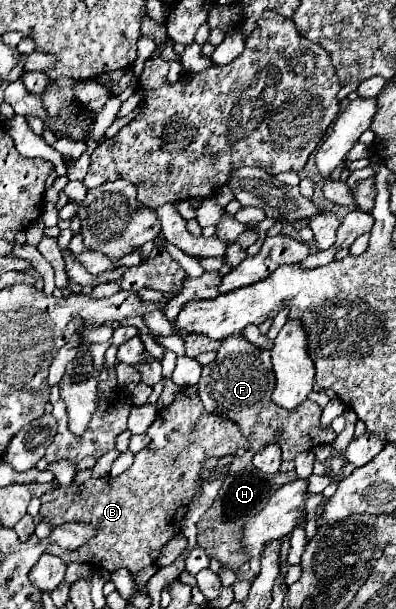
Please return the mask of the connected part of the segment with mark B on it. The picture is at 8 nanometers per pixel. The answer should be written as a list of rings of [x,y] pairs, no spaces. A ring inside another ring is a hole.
[[[197,386],[185,388],[177,394],[175,402],[169,408],[159,410],[155,422],[149,426],[147,436],[151,438],[149,446],[145,446],[141,452],[135,454],[133,466],[123,472],[117,478],[105,476],[105,478],[89,478],[85,484],[77,486],[71,484],[69,488],[57,488],[53,492],[43,494],[41,498],[41,518],[51,524],[53,528],[71,520],[87,520],[95,528],[95,538],[91,538],[85,546],[79,550],[69,552],[58,545],[50,544],[45,553],[59,556],[63,562],[70,564],[73,562],[87,563],[91,566],[101,566],[109,572],[127,568],[129,572],[139,572],[151,564],[155,564],[157,556],[161,554],[161,548],[179,532],[179,524],[185,518],[185,514],[191,508],[191,502],[195,498],[195,492],[201,486],[201,464],[207,458],[221,458],[227,454],[233,454],[237,448],[247,448],[247,440],[243,438],[239,426],[223,416],[209,414],[203,408],[203,402],[197,394]]]

